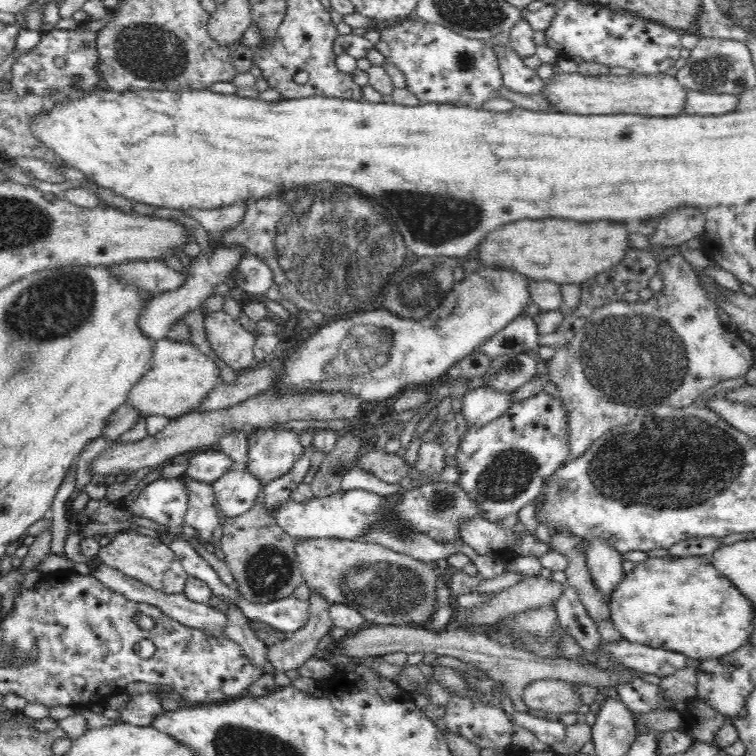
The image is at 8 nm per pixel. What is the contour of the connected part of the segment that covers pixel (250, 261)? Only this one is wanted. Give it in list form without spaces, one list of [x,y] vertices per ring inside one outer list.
[[[246,256],[233,272],[236,286],[251,295],[265,295],[274,286],[274,273],[259,256]]]

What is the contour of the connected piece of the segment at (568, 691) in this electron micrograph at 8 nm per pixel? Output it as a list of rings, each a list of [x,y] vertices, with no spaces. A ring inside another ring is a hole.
[[[562,679],[531,682],[522,693],[529,710],[543,710],[557,717],[564,712],[575,712],[581,706],[575,683]]]

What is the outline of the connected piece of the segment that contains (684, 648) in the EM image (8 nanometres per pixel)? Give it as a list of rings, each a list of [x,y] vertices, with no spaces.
[[[713,556],[649,557],[638,563],[609,596],[614,628],[628,642],[680,652],[700,661],[720,659],[749,642],[752,601],[713,565]]]

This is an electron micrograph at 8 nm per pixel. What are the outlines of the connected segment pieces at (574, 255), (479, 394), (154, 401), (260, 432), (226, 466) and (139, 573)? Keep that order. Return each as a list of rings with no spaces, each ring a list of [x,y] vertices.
[[[518,220],[514,224],[504,224],[504,228],[497,228],[495,231],[490,232],[484,240],[477,246],[478,258],[483,266],[501,266],[501,268],[507,268],[508,270],[515,270],[520,274],[524,274],[526,279],[534,281],[552,281],[555,284],[582,284],[584,281],[595,278],[604,272],[607,268],[618,264],[624,253],[633,248],[628,243],[629,232],[626,231],[624,224],[610,224],[608,220],[598,220],[598,222],[576,222],[576,220]]]
[[[489,386],[468,389],[463,394],[461,412],[470,427],[480,429],[500,418],[513,402],[513,392],[496,392]]]
[[[158,340],[152,354],[152,367],[131,388],[127,403],[144,418],[155,415],[172,420],[184,414],[196,413],[204,397],[220,384],[219,372],[214,360],[201,354],[194,344]]]
[[[274,427],[255,429],[247,441],[249,444],[247,472],[266,485],[290,471],[294,460],[300,458],[305,450],[304,446],[300,443],[299,434],[292,430]]]
[[[210,450],[210,452],[198,453],[186,463],[187,468],[184,474],[196,481],[214,484],[232,468],[234,460],[223,452]]]
[[[132,529],[122,530],[114,536],[110,543],[99,550],[100,561],[116,568],[124,575],[140,580],[149,587],[166,594],[184,593],[189,574],[184,570],[183,564],[174,551],[164,544],[159,537],[143,535]]]

